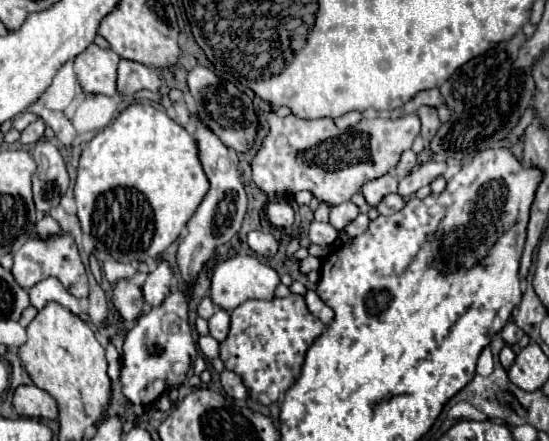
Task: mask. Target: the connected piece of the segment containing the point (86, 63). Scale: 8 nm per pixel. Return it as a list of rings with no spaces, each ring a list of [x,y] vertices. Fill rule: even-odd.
[[[88,46],[74,60],[74,72],[86,94],[116,94],[116,68],[120,56],[110,48]]]

